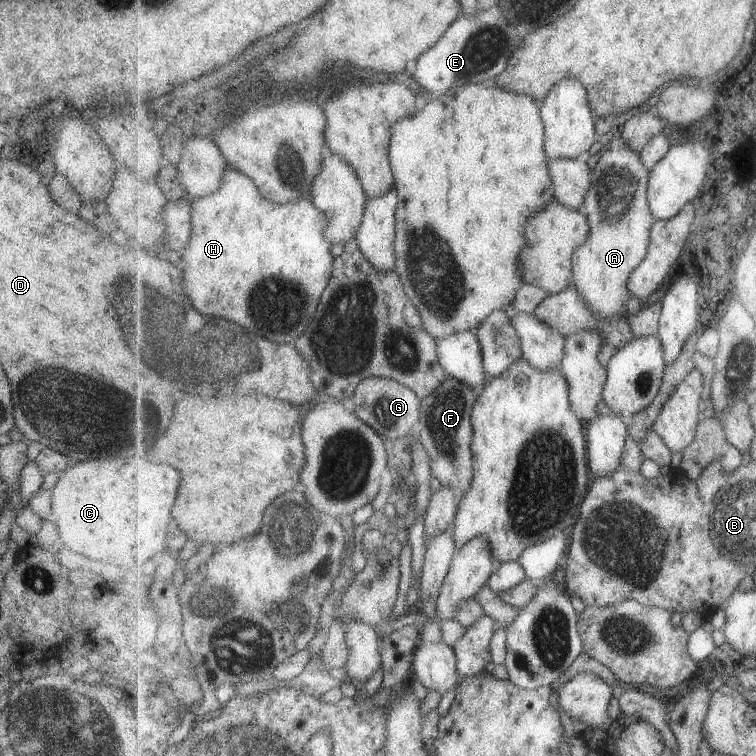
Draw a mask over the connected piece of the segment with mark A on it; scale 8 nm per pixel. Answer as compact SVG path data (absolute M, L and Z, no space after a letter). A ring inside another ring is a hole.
M626 143L618 150L608 150L599 159L593 170L593 184L585 197L583 212L587 214L590 224L589 240L581 245L574 259L574 282L581 296L588 302L592 310L605 319L628 318L625 304L632 292L628 282L633 271L645 260L656 218L648 199L650 170L645 166L641 153L633 150Z

